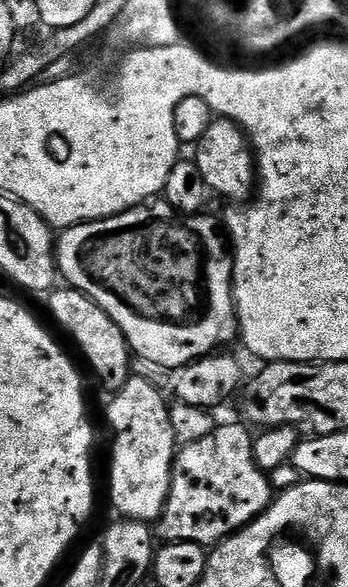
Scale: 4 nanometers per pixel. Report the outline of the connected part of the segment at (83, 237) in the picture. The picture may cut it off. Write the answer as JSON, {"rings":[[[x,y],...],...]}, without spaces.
{"rings":[[[152,200],[145,205],[130,208],[118,216],[110,216],[97,222],[81,222],[79,226],[71,226],[69,230],[65,230],[59,235],[54,246],[56,265],[63,281],[65,278],[68,281],[65,283],[71,289],[80,290],[90,300],[94,300],[94,304],[98,304],[98,308],[102,308],[102,312],[106,312],[106,316],[110,316],[110,320],[114,320],[114,324],[118,324],[118,328],[124,333],[124,338],[128,342],[128,349],[132,351],[133,355],[146,357],[169,372],[175,372],[181,366],[196,362],[199,358],[207,358],[209,354],[217,353],[221,348],[228,348],[228,345],[232,341],[235,343],[238,338],[236,303],[232,300],[232,264],[234,258],[222,237],[222,230],[218,222],[218,227],[216,227],[214,219],[204,217],[184,217],[177,214],[167,202]]]}

